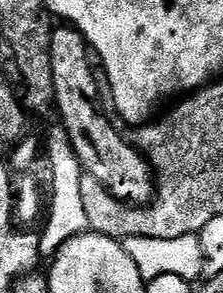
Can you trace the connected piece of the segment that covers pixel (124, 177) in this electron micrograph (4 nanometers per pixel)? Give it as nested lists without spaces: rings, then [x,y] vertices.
[[[59,24],[51,32],[51,63],[53,64],[53,84],[55,85],[54,109],[59,110],[58,121],[72,142],[73,152],[82,166],[82,173],[90,181],[99,182],[119,202],[147,204],[155,197],[156,175],[151,163],[142,153],[139,154],[115,131],[115,126],[99,111],[99,86],[95,83],[95,70],[91,67],[89,47],[82,34],[74,26]]]

